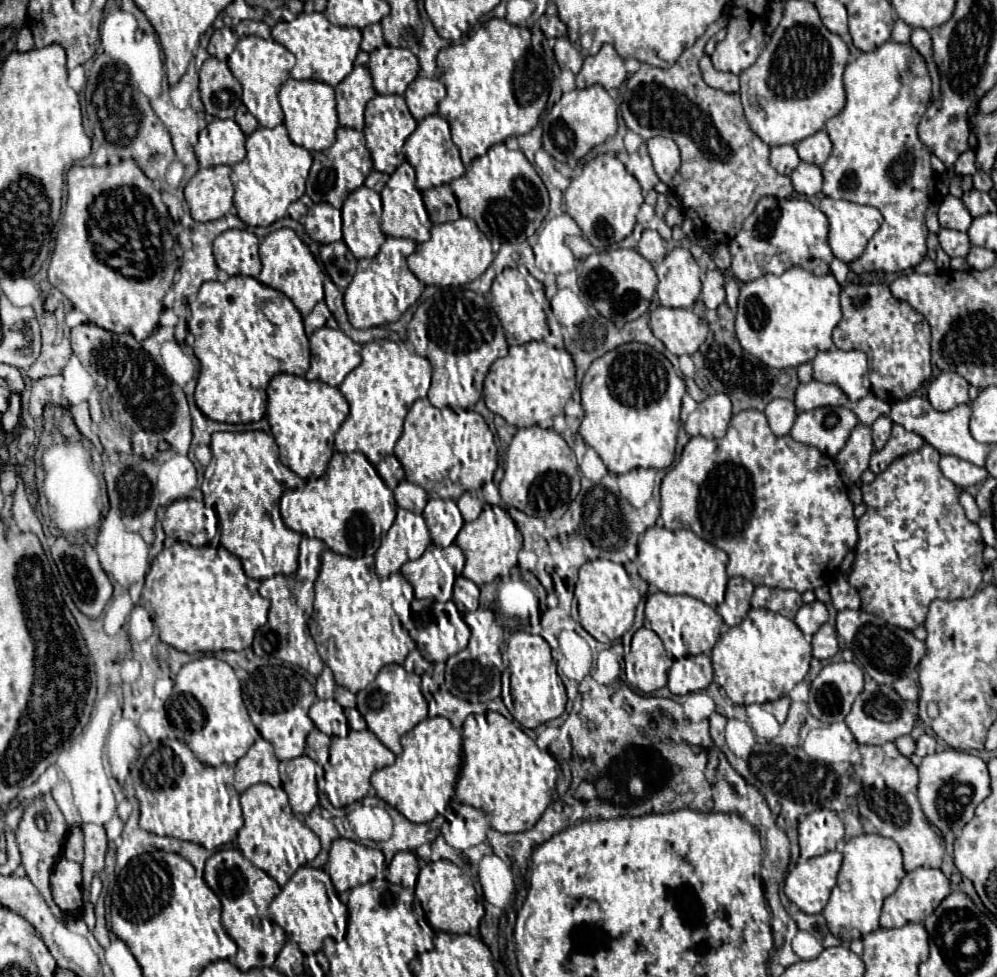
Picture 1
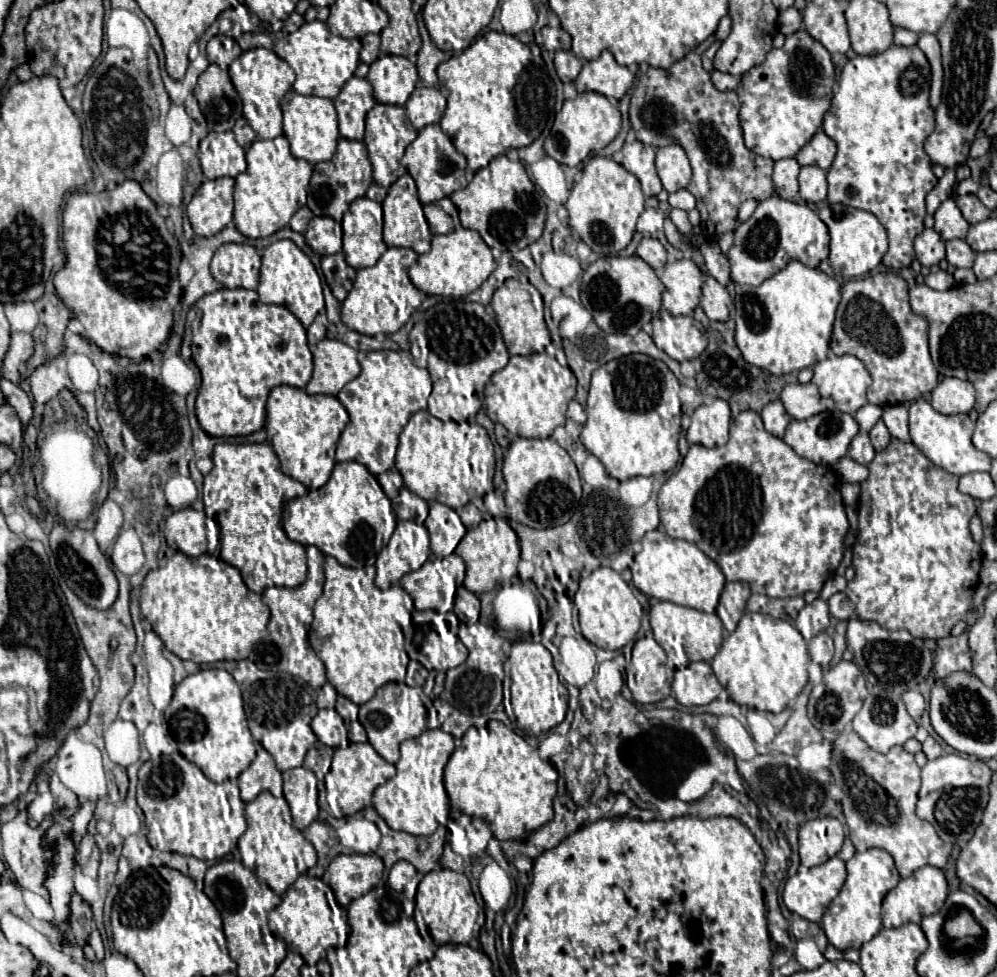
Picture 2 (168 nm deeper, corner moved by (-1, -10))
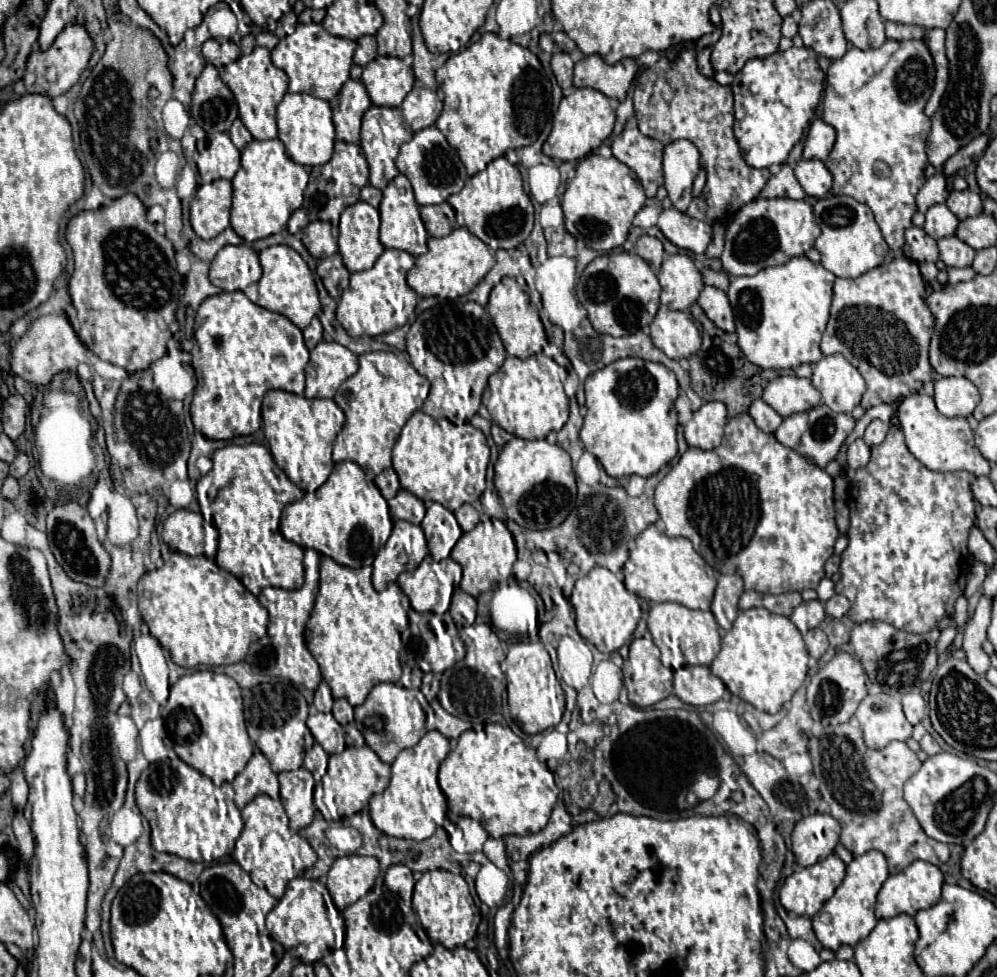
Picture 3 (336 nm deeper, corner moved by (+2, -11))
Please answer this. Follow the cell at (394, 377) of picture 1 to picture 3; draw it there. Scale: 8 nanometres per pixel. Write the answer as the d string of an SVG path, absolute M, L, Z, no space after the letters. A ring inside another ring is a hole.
M373 351L365 353L359 357L359 371L349 377L347 381L341 383L341 387L335 393L335 403L341 407L341 411L345 413L345 425L341 429L341 433L337 435L335 443L333 443L333 461L353 461L357 465L361 465L361 469L365 469L366 479L373 481L383 469L391 467L391 451L393 445L405 425L405 421L421 409L425 397L429 394L429 381L419 375L409 362L407 352L391 352L391 351Z

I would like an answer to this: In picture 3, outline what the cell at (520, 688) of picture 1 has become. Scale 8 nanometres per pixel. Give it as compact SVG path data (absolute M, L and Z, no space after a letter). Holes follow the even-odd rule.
M513 643L501 663L507 680L507 698L511 715L519 721L521 729L529 735L557 727L565 711L565 695L551 667L549 653L541 643Z

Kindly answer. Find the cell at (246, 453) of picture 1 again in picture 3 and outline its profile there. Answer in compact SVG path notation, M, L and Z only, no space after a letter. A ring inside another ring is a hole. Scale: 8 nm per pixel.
M227 445L217 449L211 459L213 469L197 481L197 500L204 520L204 552L216 552L215 563L233 573L253 595L259 595L263 587L299 589L303 585L303 549L281 535L279 519L289 503L303 497L303 491L277 467L265 445Z

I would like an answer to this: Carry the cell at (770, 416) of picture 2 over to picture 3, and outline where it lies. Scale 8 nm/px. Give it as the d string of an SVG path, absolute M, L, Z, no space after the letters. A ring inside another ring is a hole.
M757 399L757 401L753 401L753 405L749 407L749 415L753 417L753 421L755 421L755 425L761 429L761 431L765 431L765 433L775 433L775 429L781 425L781 421L783 421L783 417L777 413L777 411L773 411L765 401L761 401L761 399Z

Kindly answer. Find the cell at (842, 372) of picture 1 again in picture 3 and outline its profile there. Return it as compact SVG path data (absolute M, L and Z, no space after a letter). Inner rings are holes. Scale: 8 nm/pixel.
M821 357L813 365L813 387L821 393L821 401L835 413L851 413L865 393L861 373L843 357Z

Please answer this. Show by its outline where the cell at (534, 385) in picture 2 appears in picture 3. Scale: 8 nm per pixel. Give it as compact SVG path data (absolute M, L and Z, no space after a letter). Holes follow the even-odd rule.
M541 353L529 359L507 357L501 369L489 377L487 389L483 391L483 405L491 413L493 423L521 439L545 439L549 431L559 431L569 419L561 367Z

